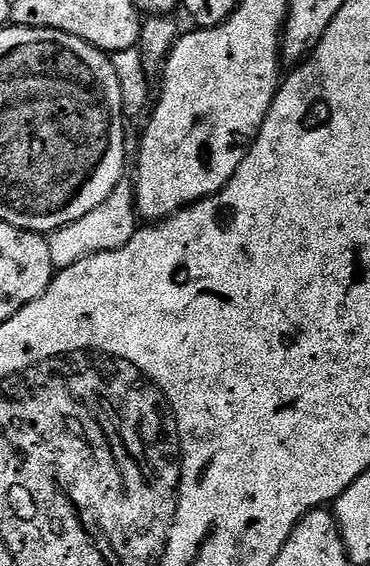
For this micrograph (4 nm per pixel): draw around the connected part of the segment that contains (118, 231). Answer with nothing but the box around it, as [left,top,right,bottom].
[47,179,137,271]

